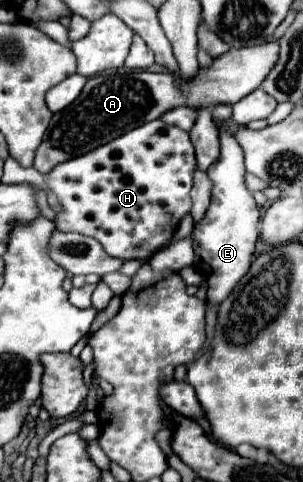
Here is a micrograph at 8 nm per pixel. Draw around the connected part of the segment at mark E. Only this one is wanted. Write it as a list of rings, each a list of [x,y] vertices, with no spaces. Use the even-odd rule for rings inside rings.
[[[220,133],[222,151],[218,161],[208,169],[208,177],[212,181],[210,207],[206,217],[192,231],[192,247],[196,253],[196,261],[204,261],[204,275],[208,277],[208,301],[218,305],[222,303],[232,289],[240,283],[240,279],[248,273],[256,241],[258,241],[258,223],[260,209],[252,197],[252,193],[244,185],[244,155],[240,153],[240,145],[228,137],[228,133]]]

